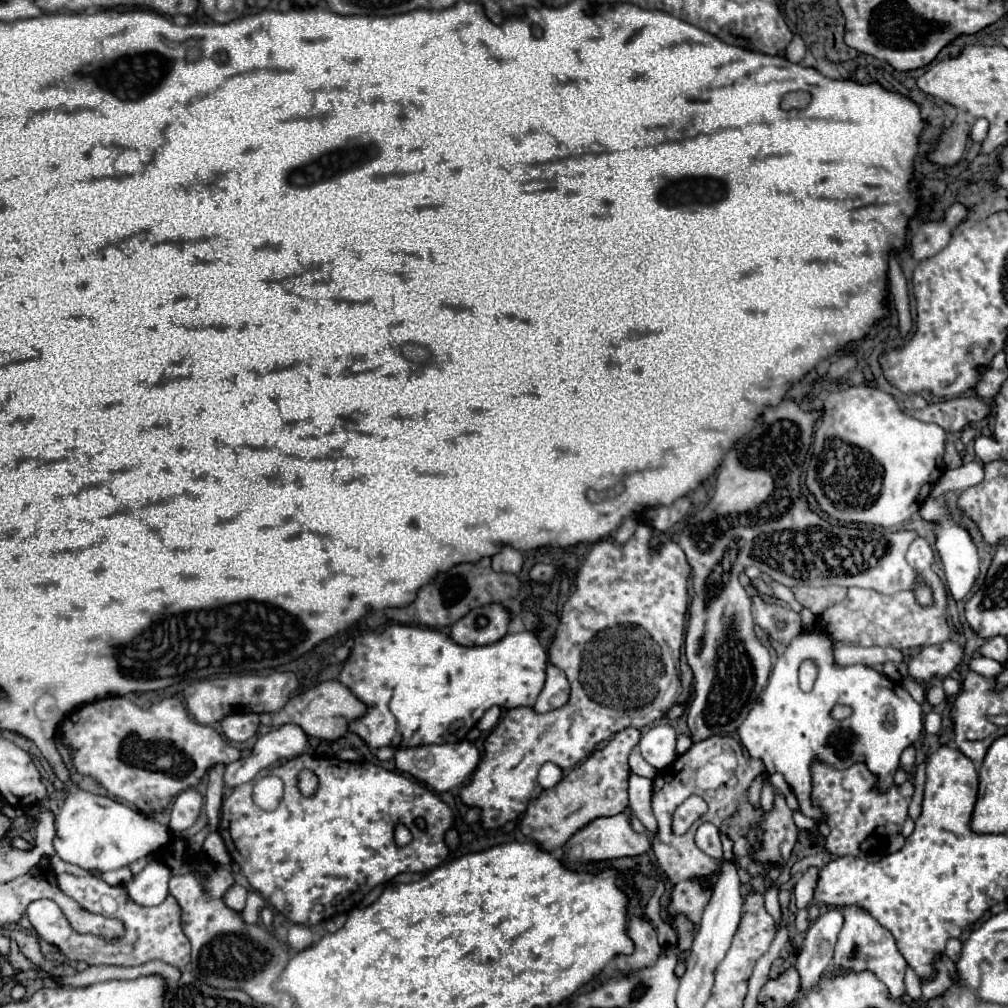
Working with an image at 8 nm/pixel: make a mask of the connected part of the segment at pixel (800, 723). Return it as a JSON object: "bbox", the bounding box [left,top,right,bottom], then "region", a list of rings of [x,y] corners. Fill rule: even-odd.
{"bbox":[738,630,922,822],"region":[[[816,630],[800,632],[792,638],[784,654],[778,656],[760,700],[738,728],[738,736],[748,754],[760,758],[768,774],[782,774],[800,802],[800,812],[816,822],[824,822],[824,814],[810,800],[810,768],[814,762],[824,762],[836,770],[862,762],[876,776],[876,790],[882,794],[892,786],[900,754],[916,744],[920,734],[922,708],[904,686],[876,672],[872,666],[836,664],[832,638]],[[804,660],[814,660],[818,666],[818,678],[810,692],[802,692],[798,686],[798,670]],[[838,704],[850,706],[852,716],[844,720],[832,718],[832,708]]]}

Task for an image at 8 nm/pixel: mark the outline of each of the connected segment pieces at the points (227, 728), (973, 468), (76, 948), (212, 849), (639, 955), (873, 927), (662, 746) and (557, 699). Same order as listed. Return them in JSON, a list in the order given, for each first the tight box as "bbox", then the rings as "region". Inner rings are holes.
[{"bbox":[220,714,260,742],"region":[[[230,714],[220,722],[222,732],[232,742],[244,742],[252,738],[260,726],[258,714]]]},{"bbox":[932,462,984,498],"region":[[[968,462],[958,468],[948,468],[942,478],[932,488],[932,498],[942,498],[946,492],[962,492],[970,486],[976,486],[984,478],[982,464]]]},{"bbox":[26,900,102,962],"region":[[[36,900],[26,910],[32,928],[38,938],[46,940],[50,946],[56,946],[68,960],[88,962],[90,954],[102,954],[102,940],[92,936],[74,934],[68,926],[62,910],[52,900]],[[90,938],[90,940],[88,940]]]},{"bbox":[202,832,232,864],"region":[[[210,832],[208,836],[206,836],[206,840],[204,840],[204,846],[202,846],[202,852],[212,860],[212,862],[216,862],[216,864],[230,864],[232,860],[230,860],[230,856],[228,856],[228,850],[226,850],[226,846],[224,846],[224,840],[222,840],[222,836],[218,834],[218,832]]]},{"bbox":[614,918,660,972],"region":[[[632,918],[628,924],[628,934],[636,944],[636,950],[632,956],[618,956],[614,962],[622,972],[642,970],[648,966],[654,966],[660,956],[660,944],[654,926],[644,918]]]},{"bbox":[832,906,908,1000],"region":[[[856,906],[844,908],[844,918],[846,918],[846,922],[844,922],[842,932],[838,936],[838,942],[836,942],[832,968],[842,970],[844,974],[858,974],[858,972],[870,970],[876,974],[876,978],[880,982],[884,982],[888,986],[890,998],[900,1000],[906,994],[904,972],[906,972],[908,964],[902,958],[902,954],[898,952],[894,936],[888,930],[884,930],[868,912],[856,908]]]},{"bbox":[640,724,676,770],"region":[[[670,724],[646,728],[640,738],[640,752],[656,770],[670,766],[670,762],[676,760],[676,730]]]},{"bbox":[534,664,570,714],"region":[[[550,664],[546,674],[546,684],[534,704],[534,712],[546,714],[550,710],[564,706],[568,700],[570,700],[570,684],[566,680],[566,674],[562,674],[562,670]]]}]

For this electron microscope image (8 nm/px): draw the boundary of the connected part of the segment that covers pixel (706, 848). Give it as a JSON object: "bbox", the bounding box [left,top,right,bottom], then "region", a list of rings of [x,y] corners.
{"bbox":[696,824,724,860],"region":[[[700,824],[698,832],[696,832],[696,844],[702,852],[706,852],[712,858],[720,858],[724,860],[724,850],[722,850],[722,842],[720,842],[720,832],[716,830],[714,824]]]}

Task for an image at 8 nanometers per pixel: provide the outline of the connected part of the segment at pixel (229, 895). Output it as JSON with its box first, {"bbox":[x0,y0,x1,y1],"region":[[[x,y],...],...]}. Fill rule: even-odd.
{"bbox":[224,884,248,912],"region":[[[234,884],[228,892],[226,892],[226,896],[224,896],[224,900],[226,900],[226,904],[232,908],[232,910],[236,910],[236,912],[242,912],[242,908],[244,908],[244,902],[246,902],[246,894],[248,894],[248,890],[244,888],[244,886],[238,886],[238,884]]]}

